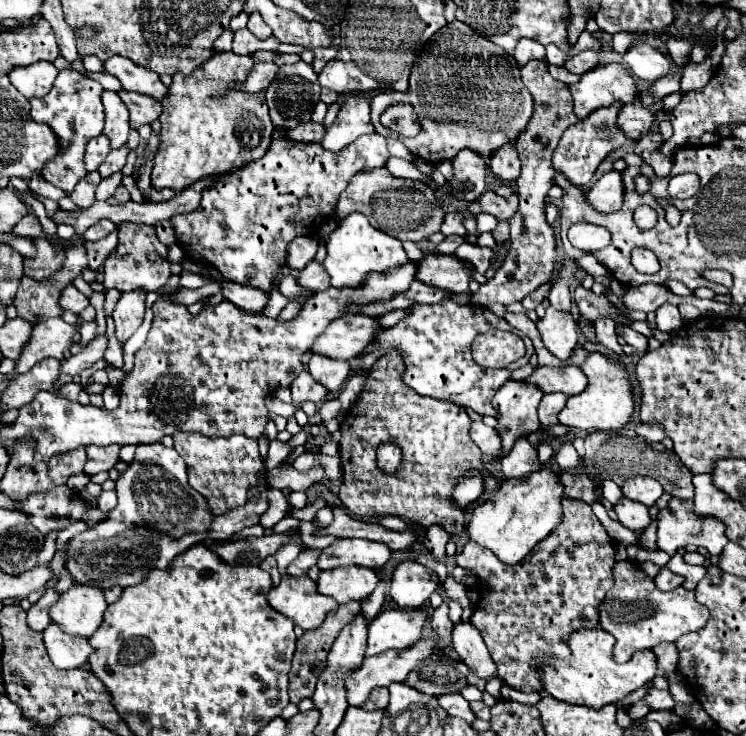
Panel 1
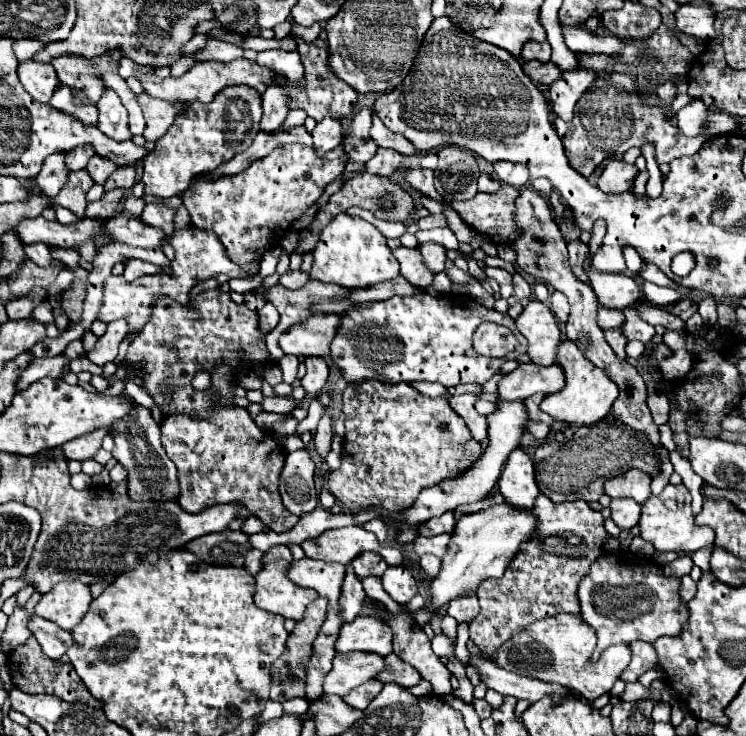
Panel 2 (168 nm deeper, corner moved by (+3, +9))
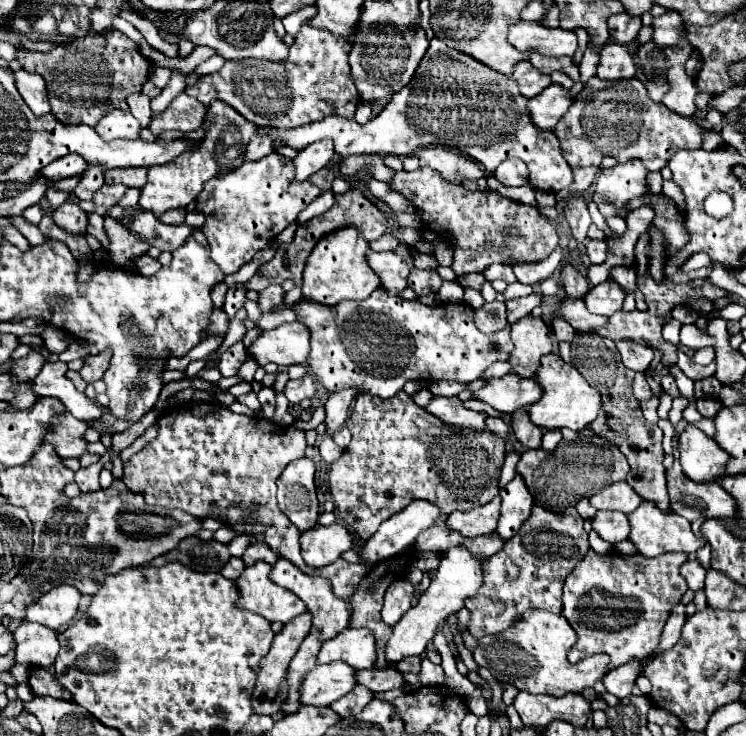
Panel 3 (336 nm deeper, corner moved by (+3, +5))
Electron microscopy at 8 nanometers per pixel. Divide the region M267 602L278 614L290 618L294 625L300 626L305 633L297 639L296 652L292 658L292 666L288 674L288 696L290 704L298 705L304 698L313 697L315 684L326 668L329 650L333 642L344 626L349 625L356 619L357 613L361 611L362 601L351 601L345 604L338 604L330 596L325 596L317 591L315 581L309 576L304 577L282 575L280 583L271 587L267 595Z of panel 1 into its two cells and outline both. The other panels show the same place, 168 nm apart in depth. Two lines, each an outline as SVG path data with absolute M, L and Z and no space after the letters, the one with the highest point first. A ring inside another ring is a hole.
M282 575L280 583L271 587L267 602L278 614L290 618L305 631L321 626L328 613L340 605L330 596L320 594L315 581L307 575Z
M351 601L340 604L332 613L328 613L328 617L321 623L321 626L305 631L303 635L297 639L296 652L292 658L292 666L288 674L288 696L290 704L298 705L304 698L313 697L313 690L316 690L315 684L326 668L329 650L332 649L333 642L336 641L337 635L344 626L349 625L353 619L356 619L357 613L361 611L362 601Z

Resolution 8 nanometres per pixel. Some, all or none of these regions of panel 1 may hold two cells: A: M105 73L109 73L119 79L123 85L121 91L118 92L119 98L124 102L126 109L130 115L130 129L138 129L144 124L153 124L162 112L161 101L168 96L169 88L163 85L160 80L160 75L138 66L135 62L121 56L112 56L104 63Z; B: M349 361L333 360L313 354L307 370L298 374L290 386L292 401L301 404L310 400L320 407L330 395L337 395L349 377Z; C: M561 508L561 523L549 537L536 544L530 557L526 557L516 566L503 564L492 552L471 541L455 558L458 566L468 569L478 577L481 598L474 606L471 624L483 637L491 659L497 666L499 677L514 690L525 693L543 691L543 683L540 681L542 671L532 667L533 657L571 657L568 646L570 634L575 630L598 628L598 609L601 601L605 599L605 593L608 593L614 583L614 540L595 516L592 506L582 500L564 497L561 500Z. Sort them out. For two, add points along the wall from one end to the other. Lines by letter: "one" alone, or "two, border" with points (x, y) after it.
A: two, border (124, 89), (136, 93), (144, 93), (154, 97), (159, 102)
B: two, border (307, 369), (308, 373), (330, 394)
C: one

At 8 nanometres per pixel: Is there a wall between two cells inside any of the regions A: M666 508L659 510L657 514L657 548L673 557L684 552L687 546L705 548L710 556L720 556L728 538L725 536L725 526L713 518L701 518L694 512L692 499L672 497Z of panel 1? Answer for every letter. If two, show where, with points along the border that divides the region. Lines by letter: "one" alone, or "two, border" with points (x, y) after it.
A: one

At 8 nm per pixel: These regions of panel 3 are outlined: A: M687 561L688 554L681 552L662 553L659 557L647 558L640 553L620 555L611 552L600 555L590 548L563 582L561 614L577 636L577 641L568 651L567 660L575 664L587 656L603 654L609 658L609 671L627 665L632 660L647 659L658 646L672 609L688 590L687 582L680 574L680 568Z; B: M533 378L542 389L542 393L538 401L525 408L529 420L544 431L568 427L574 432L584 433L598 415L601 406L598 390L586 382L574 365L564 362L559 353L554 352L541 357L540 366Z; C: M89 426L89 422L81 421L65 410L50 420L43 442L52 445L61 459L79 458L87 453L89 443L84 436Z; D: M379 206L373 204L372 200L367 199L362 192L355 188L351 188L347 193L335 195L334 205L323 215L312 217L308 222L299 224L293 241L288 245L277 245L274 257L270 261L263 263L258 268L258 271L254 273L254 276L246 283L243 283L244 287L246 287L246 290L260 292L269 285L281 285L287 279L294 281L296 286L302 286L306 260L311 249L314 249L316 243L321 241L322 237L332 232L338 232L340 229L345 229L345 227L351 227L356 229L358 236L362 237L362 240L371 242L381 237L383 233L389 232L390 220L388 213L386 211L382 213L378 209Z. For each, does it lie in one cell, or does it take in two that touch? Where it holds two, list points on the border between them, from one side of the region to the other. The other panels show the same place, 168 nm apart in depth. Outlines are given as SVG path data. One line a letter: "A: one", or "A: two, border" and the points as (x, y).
A: one
B: one
C: one
D: one

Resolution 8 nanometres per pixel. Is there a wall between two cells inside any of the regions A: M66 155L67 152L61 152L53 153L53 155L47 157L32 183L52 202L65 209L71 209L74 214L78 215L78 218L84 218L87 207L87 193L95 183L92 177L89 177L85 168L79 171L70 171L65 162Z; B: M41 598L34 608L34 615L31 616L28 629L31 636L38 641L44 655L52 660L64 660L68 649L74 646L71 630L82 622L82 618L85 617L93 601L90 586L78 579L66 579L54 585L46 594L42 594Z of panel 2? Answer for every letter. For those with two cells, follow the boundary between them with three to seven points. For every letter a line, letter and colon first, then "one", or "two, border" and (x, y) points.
A: two, border (71, 171), (67, 175), (67, 181), (52, 200)
B: two, border (34, 614), (51, 620), (61, 628), (70, 631)

